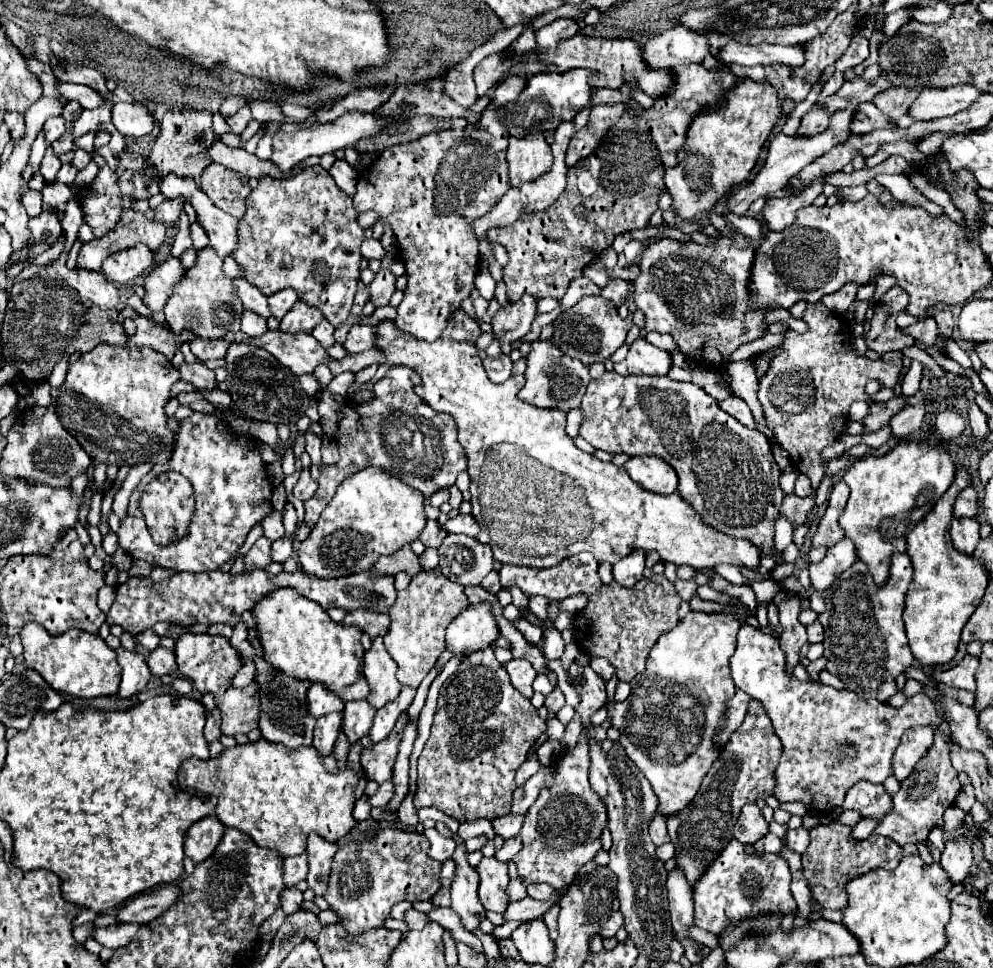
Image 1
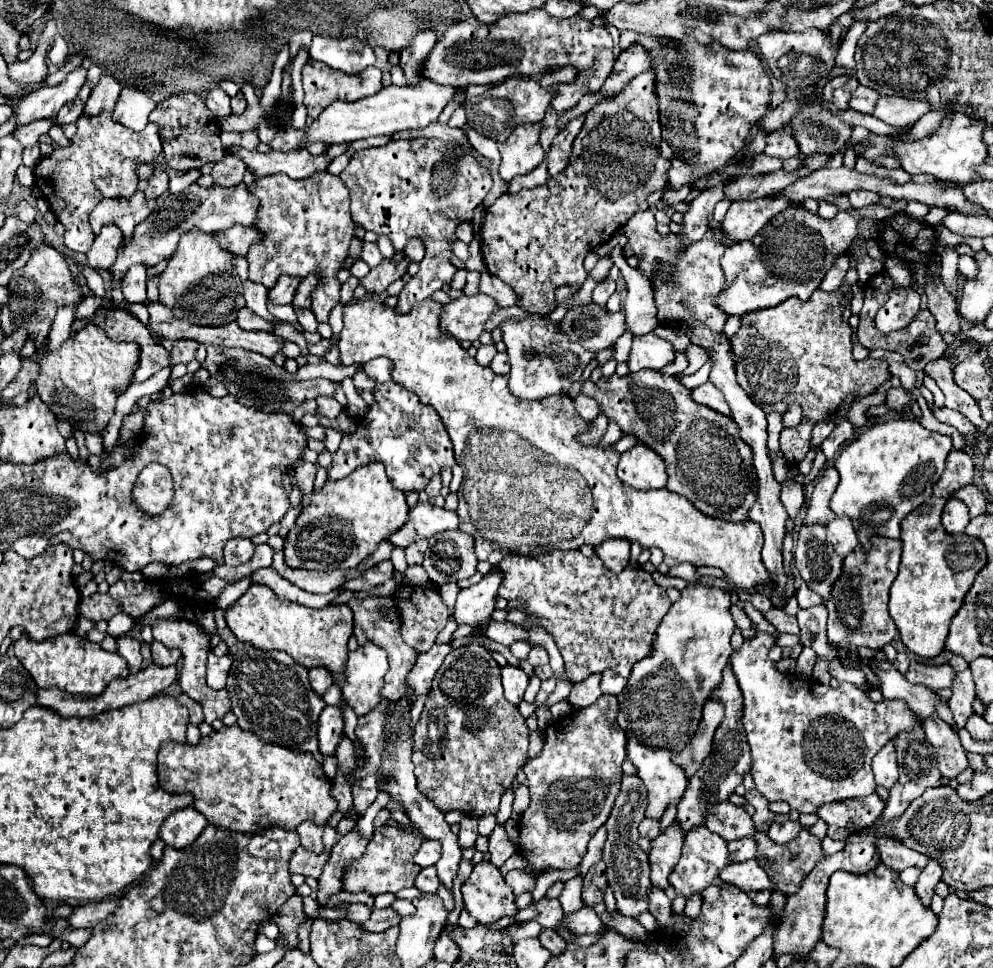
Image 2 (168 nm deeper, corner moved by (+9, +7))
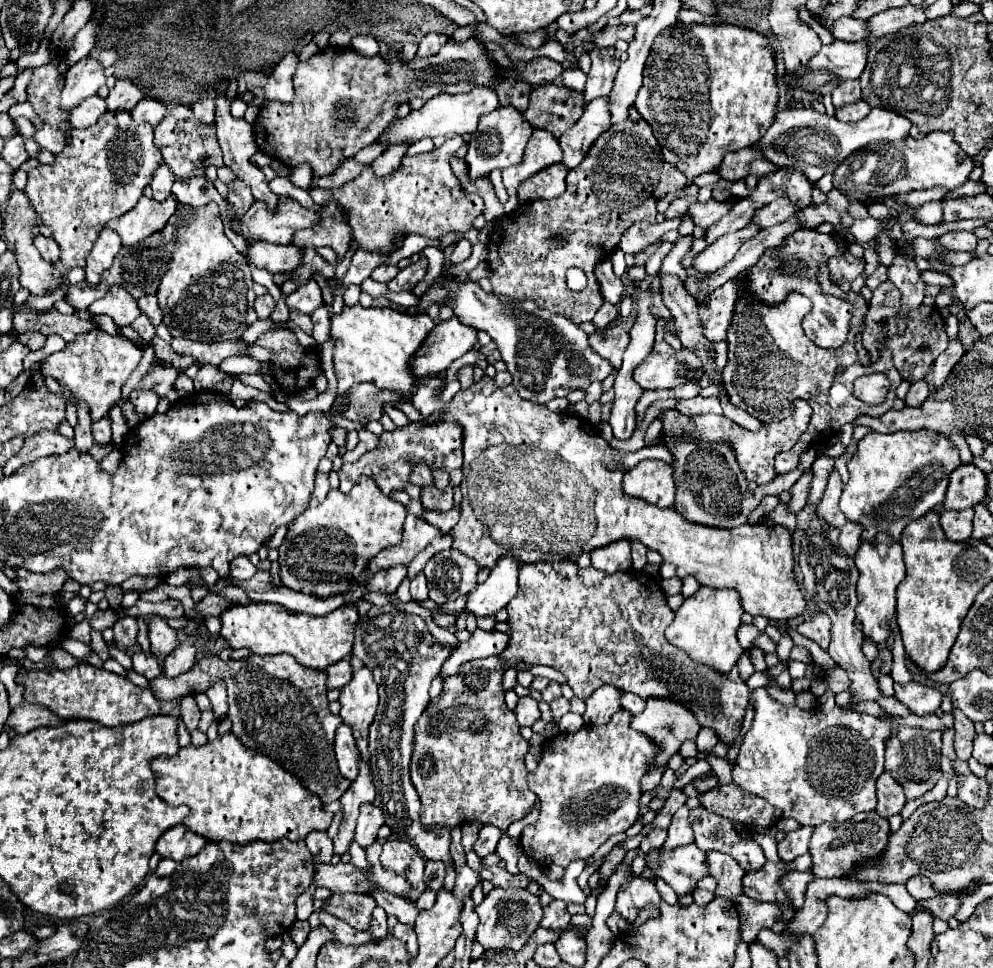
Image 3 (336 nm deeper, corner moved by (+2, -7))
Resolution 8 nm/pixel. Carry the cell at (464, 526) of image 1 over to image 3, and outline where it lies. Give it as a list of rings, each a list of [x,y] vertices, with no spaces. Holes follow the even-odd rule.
[[[408,514],[406,522],[404,522],[400,544],[376,554],[376,558],[372,558],[372,562],[368,562],[366,572],[376,574],[378,570],[390,568],[390,566],[396,566],[396,564],[408,566],[408,562],[412,562],[412,558],[420,550],[424,550],[424,546],[428,546],[428,542],[432,538],[438,538],[440,534],[442,532],[438,528],[430,526],[428,522],[424,522],[422,518],[418,518],[414,514]]]

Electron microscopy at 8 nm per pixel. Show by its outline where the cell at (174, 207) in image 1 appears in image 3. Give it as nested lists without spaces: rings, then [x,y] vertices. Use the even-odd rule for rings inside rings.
[[[162,162],[158,168],[156,168],[156,172],[154,172],[154,176],[152,176],[152,192],[154,192],[154,200],[158,200],[158,202],[164,202],[168,196],[170,196],[170,188],[172,188],[172,184],[174,184],[174,174],[172,174],[172,170]]]

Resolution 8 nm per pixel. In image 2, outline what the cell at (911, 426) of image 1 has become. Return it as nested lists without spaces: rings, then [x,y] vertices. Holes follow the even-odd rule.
[[[891,388],[887,392],[887,400],[885,404],[889,406],[889,410],[893,412],[903,412],[903,408],[907,406],[907,402],[911,402],[911,394],[903,388]]]

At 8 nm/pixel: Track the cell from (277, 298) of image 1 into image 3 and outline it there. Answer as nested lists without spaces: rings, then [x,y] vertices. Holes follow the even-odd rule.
[[[310,280],[308,284],[302,284],[296,292],[292,292],[292,294],[286,298],[286,304],[288,304],[290,308],[296,308],[296,310],[304,312],[304,314],[312,314],[318,306],[324,304],[320,286],[318,286],[314,280]]]

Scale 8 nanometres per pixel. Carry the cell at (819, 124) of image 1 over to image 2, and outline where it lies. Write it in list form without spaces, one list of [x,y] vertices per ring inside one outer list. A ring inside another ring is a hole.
[[[783,126],[773,130],[767,136],[767,146],[765,146],[767,156],[779,156],[779,158],[789,158],[789,156],[799,156],[799,146],[793,136],[793,128]]]

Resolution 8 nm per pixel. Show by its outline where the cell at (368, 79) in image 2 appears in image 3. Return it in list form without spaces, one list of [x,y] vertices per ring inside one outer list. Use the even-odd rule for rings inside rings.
[[[448,40],[438,54],[428,58],[412,58],[408,62],[402,62],[398,52],[390,54],[376,54],[372,58],[360,56],[352,48],[332,48],[326,46],[318,54],[314,54],[308,62],[300,62],[292,82],[294,82],[294,100],[284,104],[278,100],[266,100],[258,112],[258,118],[254,122],[256,132],[256,144],[264,154],[270,158],[280,160],[282,164],[296,168],[300,164],[310,164],[312,174],[316,178],[328,176],[340,166],[344,160],[352,158],[362,148],[374,144],[378,136],[386,130],[386,126],[396,118],[396,110],[400,104],[422,98],[430,100],[438,94],[462,94],[472,90],[476,84],[488,84],[492,86],[496,82],[498,68],[492,64],[484,48],[476,40],[466,42],[452,42]]]

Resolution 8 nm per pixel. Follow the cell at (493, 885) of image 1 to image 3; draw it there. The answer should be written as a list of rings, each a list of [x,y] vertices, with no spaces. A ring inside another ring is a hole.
[[[492,888],[490,894],[484,898],[484,902],[476,908],[476,912],[480,916],[476,942],[480,942],[484,950],[502,950],[502,948],[520,950],[542,920],[540,898],[530,894],[528,890],[516,890],[516,888]]]

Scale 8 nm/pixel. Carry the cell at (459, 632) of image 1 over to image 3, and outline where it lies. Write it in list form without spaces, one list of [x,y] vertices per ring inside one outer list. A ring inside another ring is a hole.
[[[510,554],[498,558],[486,582],[478,584],[468,594],[466,608],[474,616],[494,616],[498,610],[506,608],[506,604],[516,596],[518,590],[518,566],[520,560]]]

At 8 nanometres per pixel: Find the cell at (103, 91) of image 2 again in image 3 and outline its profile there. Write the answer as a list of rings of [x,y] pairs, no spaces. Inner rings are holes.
[[[120,78],[116,80],[116,86],[110,90],[106,104],[108,104],[108,110],[120,110],[120,108],[132,110],[142,98],[144,98],[144,92],[138,86]]]

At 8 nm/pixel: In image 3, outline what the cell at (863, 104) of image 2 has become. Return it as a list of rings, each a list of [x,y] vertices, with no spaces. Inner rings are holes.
[[[860,100],[860,102],[848,104],[848,106],[840,106],[840,108],[836,108],[834,116],[836,116],[838,120],[842,120],[842,122],[856,122],[856,120],[866,118],[868,112],[870,112],[870,106],[868,106],[866,102]]]

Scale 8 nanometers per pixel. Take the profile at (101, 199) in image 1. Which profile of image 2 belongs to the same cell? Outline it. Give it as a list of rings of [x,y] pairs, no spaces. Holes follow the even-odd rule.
[[[101,112],[101,116],[81,116],[77,120],[77,134],[71,138],[69,148],[57,148],[51,156],[41,158],[41,162],[35,166],[35,184],[41,188],[43,196],[51,202],[51,208],[57,216],[57,220],[67,228],[65,232],[65,246],[73,252],[87,252],[93,242],[93,232],[89,224],[91,210],[99,204],[103,198],[131,198],[137,192],[137,174],[135,166],[139,162],[151,162],[161,152],[161,138],[157,124],[147,124],[141,132],[133,132],[131,128],[125,128],[123,124],[115,122],[111,118],[111,112]]]

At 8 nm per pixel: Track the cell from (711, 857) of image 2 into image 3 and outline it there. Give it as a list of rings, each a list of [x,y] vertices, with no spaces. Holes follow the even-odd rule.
[[[686,844],[674,850],[650,850],[646,854],[646,866],[678,896],[684,896],[696,888],[696,882],[702,876],[708,876],[704,858],[706,852],[698,850],[696,844]]]

